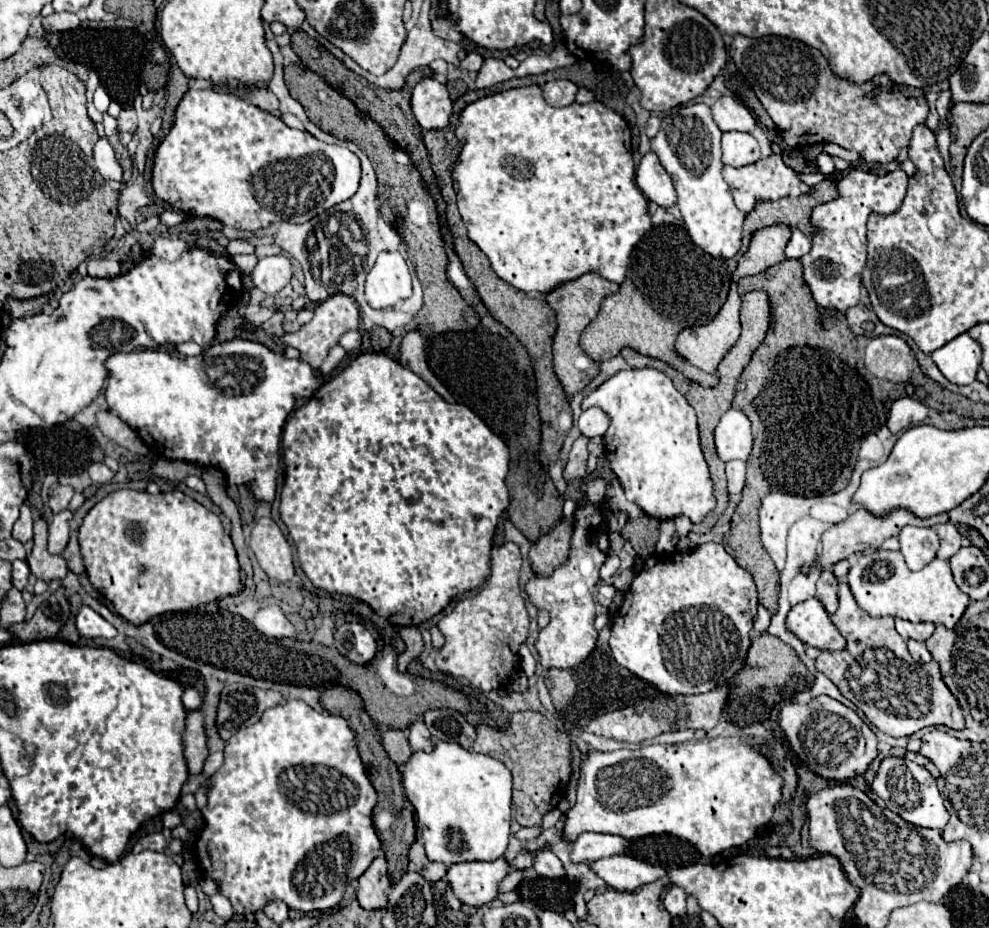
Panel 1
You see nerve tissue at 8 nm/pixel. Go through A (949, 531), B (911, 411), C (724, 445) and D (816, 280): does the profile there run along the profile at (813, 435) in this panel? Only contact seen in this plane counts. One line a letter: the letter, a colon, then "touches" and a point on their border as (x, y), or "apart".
A: apart
B: touches (887, 412)
C: touches (750, 428)
D: touches (808, 286)

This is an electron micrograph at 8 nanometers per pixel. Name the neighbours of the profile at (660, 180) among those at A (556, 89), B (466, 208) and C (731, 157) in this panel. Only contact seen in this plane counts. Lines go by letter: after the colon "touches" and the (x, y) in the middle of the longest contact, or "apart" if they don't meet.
A: apart
B: touches (637, 185)
C: apart

